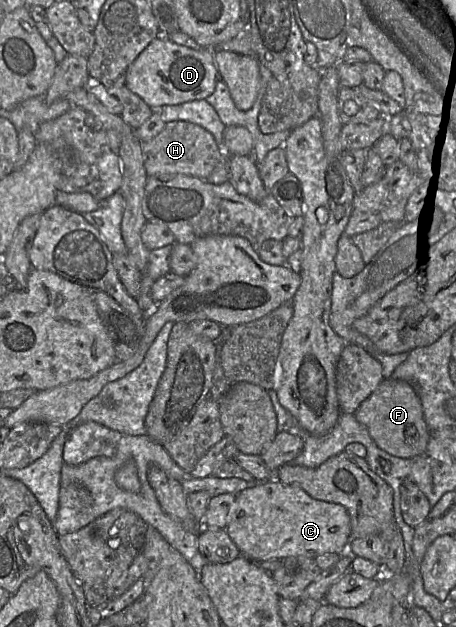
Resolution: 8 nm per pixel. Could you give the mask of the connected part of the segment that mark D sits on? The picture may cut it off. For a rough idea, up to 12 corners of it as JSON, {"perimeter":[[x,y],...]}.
{"perimeter":[[158,36],[126,84],[150,107],[210,96],[211,49]]}

